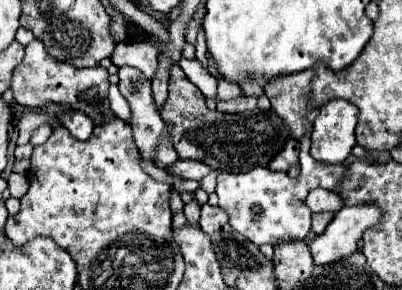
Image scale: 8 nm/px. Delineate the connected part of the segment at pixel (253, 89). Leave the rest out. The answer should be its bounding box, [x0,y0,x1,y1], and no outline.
[240,78,264,96]

